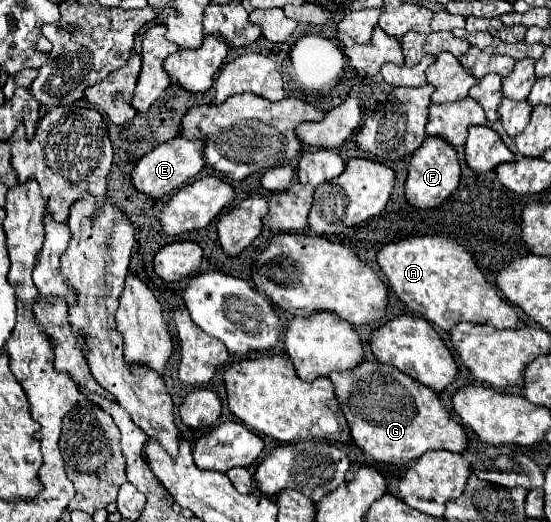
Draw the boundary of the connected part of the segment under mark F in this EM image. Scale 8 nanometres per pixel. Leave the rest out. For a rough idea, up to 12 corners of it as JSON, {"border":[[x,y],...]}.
{"border":[[426,137],[408,165],[406,201],[434,209],[458,187],[456,149]]}

